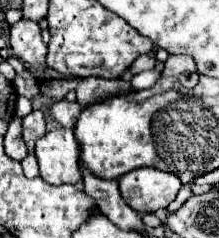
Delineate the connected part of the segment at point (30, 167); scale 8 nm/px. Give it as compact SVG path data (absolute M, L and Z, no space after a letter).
M29 154L29 156L21 162L21 166L23 166L23 172L25 172L25 176L27 176L27 178L35 178L35 176L39 176L37 158L35 158L33 154Z

